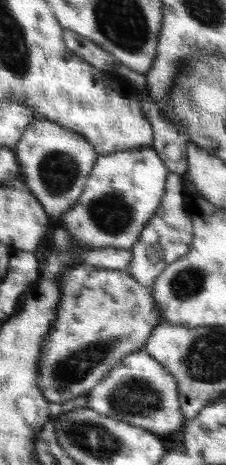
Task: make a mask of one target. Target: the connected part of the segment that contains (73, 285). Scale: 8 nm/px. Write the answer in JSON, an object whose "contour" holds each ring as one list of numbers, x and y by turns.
{"contour":[[78,263,78,266,70,267,66,272,62,277,57,321,46,335,40,364,40,386,42,394,50,402,49,412,52,417,60,413,60,405,88,393,108,377,108,373,126,355,143,350,152,331,162,324,161,311,153,298,152,287,140,284,130,274,130,270,96,268]]}

